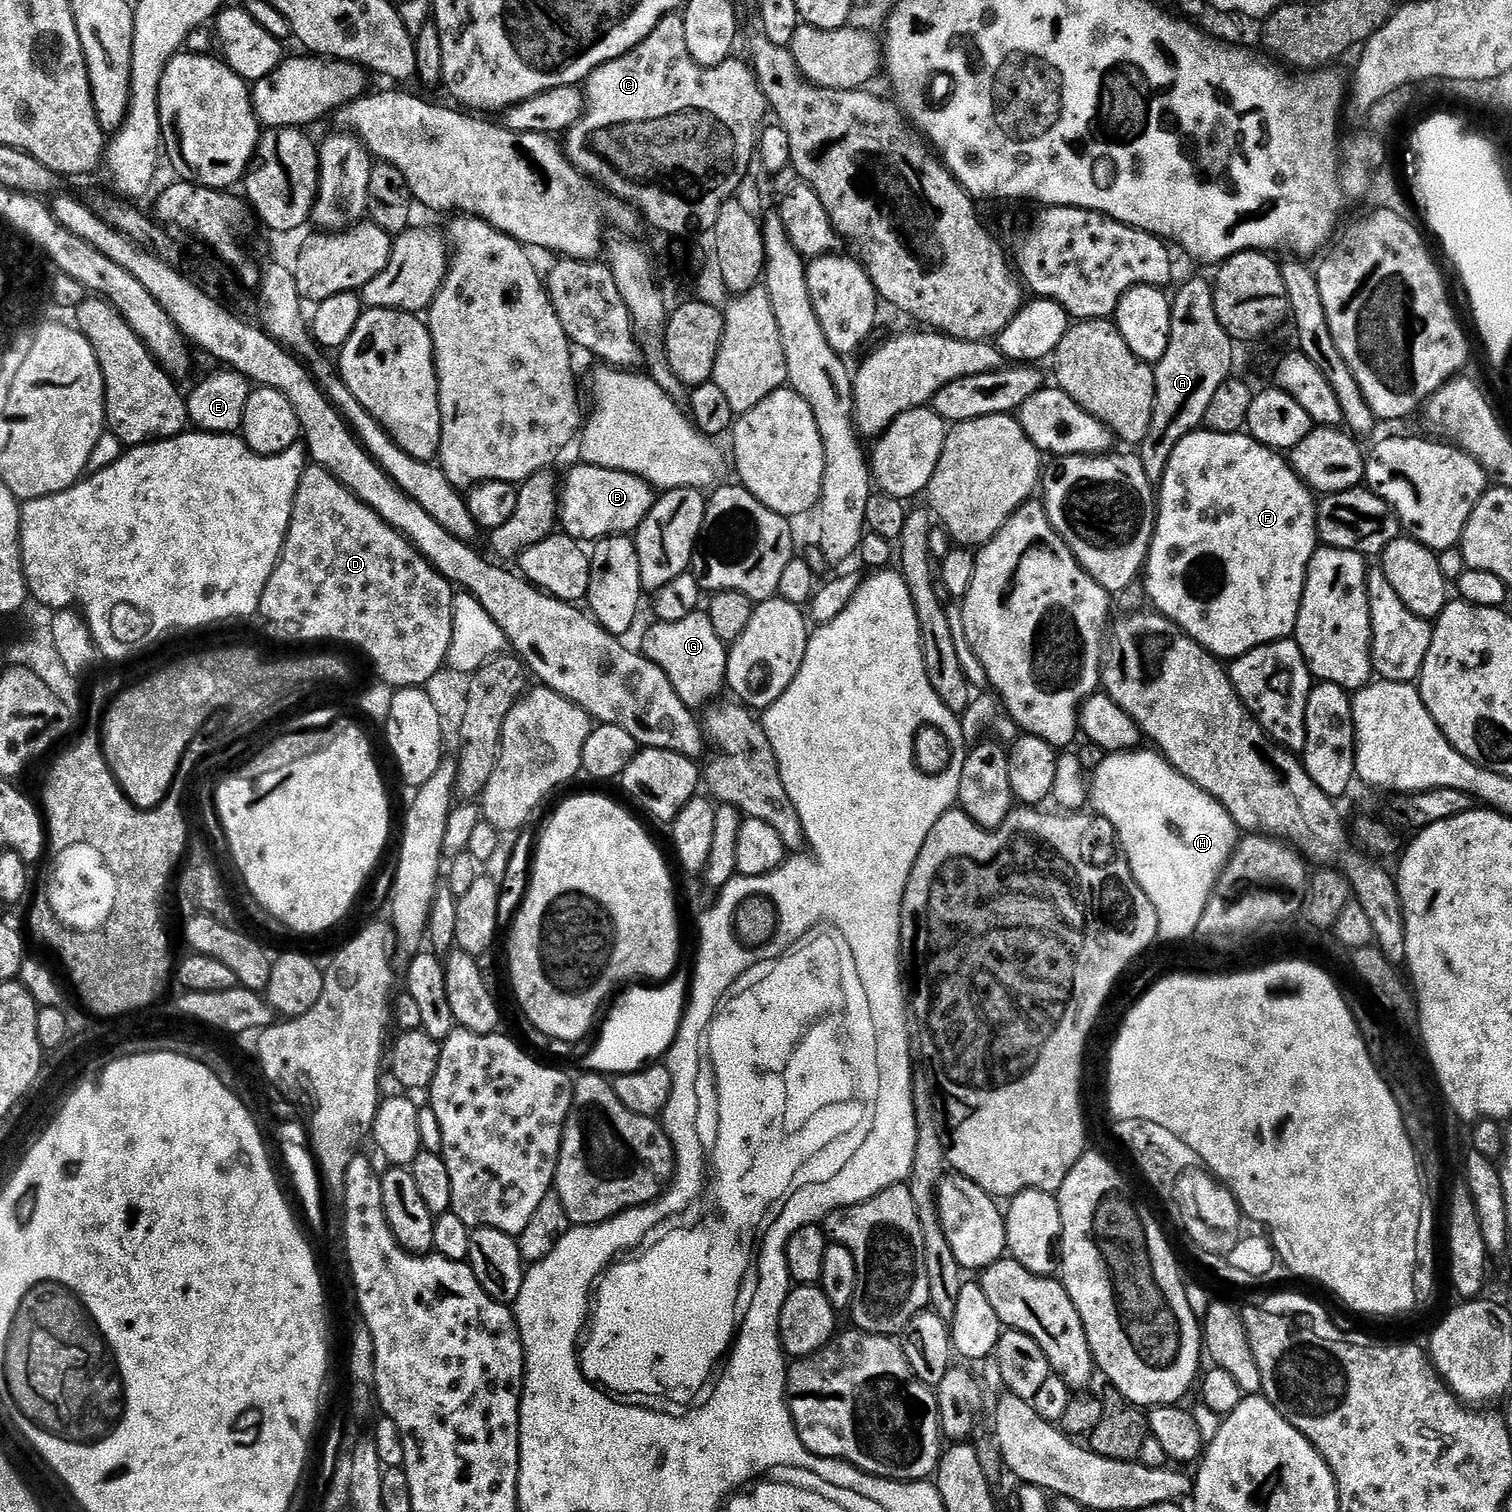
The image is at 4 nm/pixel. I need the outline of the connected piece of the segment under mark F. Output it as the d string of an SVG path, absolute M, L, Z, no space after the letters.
M1194 430L1174 446L1174 454L1170 454L1170 462L1166 466L1166 474L1158 485L1158 511L1156 513L1156 532L1152 536L1152 545L1148 551L1146 565L1146 596L1157 613L1173 620L1179 628L1183 628L1192 639L1217 658L1235 658L1254 650L1263 644L1272 644L1276 640L1289 639L1295 633L1298 622L1298 610L1304 593L1304 583L1308 577L1308 563L1318 547L1317 509L1318 500L1313 489L1301 480L1292 469L1291 463L1284 460L1275 448L1259 444L1253 436L1235 432L1222 434L1207 430Z

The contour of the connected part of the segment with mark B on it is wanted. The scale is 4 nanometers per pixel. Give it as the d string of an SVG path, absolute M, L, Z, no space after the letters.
M583 462L577 465L577 468L569 470L568 482L562 486L563 531L581 542L635 533L658 499L652 485L641 476L622 470L610 470Z

